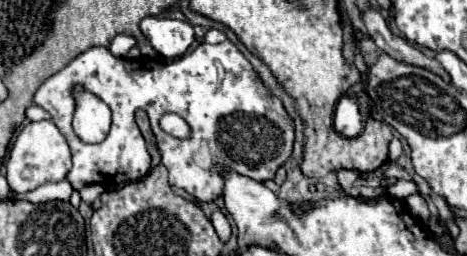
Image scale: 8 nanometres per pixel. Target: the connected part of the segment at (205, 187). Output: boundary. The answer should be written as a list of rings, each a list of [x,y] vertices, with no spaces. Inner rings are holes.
[[[229,41],[217,45],[203,43],[195,51],[173,61],[155,61],[145,57],[123,59],[111,55],[107,47],[91,47],[77,55],[63,71],[49,77],[37,89],[33,101],[51,115],[51,121],[65,135],[71,147],[73,167],[67,181],[77,191],[87,183],[101,183],[105,177],[125,175],[127,181],[137,181],[149,173],[151,157],[135,123],[137,109],[143,109],[149,117],[161,161],[169,171],[169,183],[185,189],[197,201],[209,203],[221,195],[223,183],[217,173],[223,169],[237,171],[257,181],[273,179],[275,171],[285,163],[293,149],[293,119],[283,109],[281,101],[265,89],[245,55],[235,45],[229,45]],[[75,83],[81,83],[87,91],[95,93],[113,113],[111,131],[101,143],[83,143],[73,133],[71,87]],[[165,113],[181,115],[191,125],[193,137],[181,141],[165,133],[159,127],[159,119]]]

